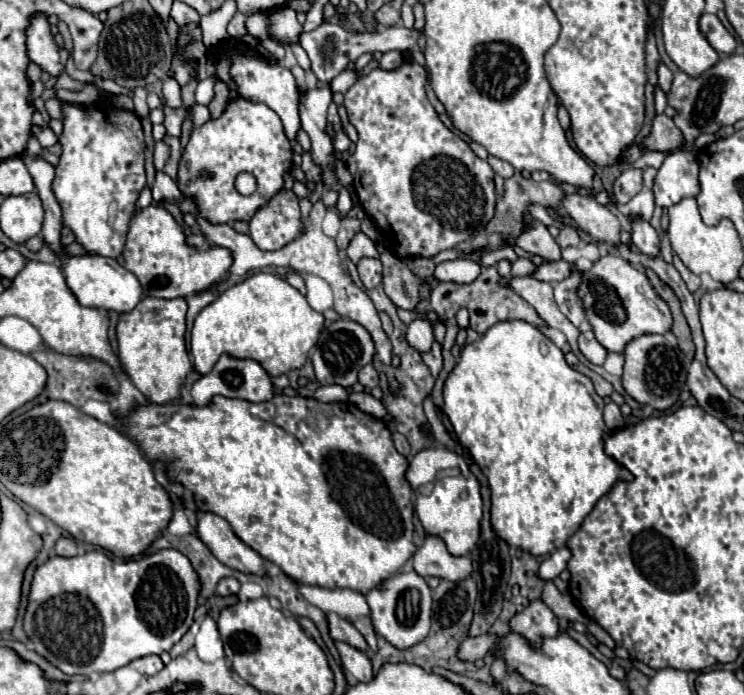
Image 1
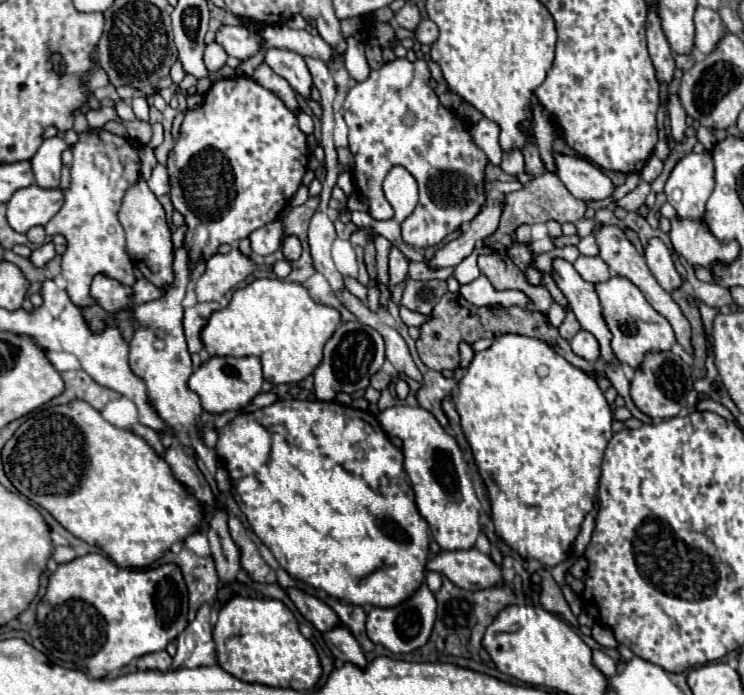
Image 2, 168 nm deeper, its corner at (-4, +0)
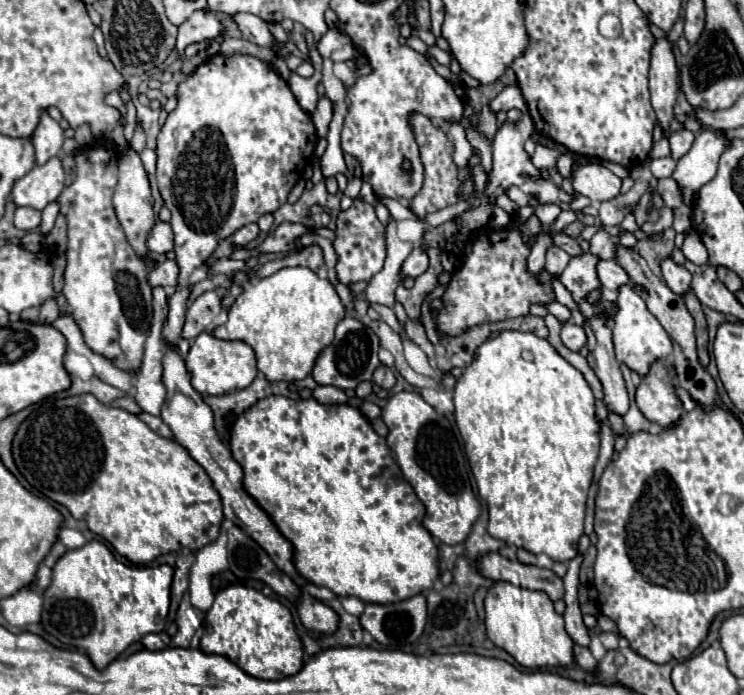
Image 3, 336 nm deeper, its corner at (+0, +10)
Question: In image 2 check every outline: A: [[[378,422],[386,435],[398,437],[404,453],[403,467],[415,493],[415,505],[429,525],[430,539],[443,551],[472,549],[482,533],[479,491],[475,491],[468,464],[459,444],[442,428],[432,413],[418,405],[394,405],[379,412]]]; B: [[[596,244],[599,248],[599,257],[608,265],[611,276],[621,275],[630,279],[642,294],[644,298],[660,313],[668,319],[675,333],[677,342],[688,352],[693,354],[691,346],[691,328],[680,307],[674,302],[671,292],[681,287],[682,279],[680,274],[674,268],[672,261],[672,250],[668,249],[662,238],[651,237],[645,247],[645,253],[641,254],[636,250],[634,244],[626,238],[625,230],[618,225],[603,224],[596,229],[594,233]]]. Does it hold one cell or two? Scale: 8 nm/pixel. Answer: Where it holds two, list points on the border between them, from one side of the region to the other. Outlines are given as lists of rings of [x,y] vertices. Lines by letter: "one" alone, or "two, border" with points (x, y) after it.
A: one
B: two, border (643, 254), (647, 267), (655, 280), (670, 293)

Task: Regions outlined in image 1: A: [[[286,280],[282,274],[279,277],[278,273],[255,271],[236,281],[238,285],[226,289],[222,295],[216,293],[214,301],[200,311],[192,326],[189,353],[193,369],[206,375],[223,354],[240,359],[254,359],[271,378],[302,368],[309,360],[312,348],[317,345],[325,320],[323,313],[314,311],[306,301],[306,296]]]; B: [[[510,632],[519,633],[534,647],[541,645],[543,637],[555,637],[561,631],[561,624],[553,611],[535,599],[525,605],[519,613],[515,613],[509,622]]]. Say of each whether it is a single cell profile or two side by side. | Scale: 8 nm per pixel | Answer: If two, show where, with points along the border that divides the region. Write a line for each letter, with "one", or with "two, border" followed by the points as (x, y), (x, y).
A: one
B: one

